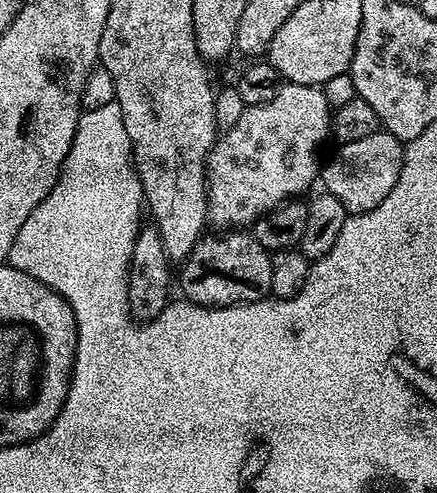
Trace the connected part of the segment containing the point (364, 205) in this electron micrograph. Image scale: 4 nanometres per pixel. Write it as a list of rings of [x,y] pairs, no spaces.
[[[378,132],[353,140],[352,143],[342,144],[338,149],[323,170],[322,189],[337,196],[348,214],[360,214],[377,208],[377,204],[381,204],[381,200],[385,200],[385,196],[393,192],[393,184],[397,184],[397,176],[401,176],[404,143],[392,134]]]

